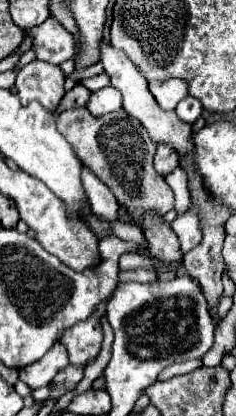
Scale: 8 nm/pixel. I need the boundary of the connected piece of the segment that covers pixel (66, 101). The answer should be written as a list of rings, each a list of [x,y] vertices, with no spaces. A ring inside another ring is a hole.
[[[75,84],[75,88],[66,92],[55,113],[59,114],[72,107],[84,107],[89,96],[91,96],[91,90],[87,90],[83,84]]]

